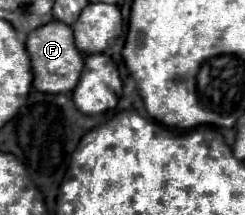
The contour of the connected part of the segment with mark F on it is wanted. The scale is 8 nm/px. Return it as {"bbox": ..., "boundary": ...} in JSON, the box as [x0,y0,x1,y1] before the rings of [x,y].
{"bbox":[26,20,84,94],"boundary":[[[52,20],[46,26],[40,26],[38,30],[28,34],[26,50],[30,54],[30,64],[32,64],[32,76],[34,76],[32,84],[38,92],[66,94],[74,90],[80,78],[80,72],[84,68],[84,56],[74,46],[74,36],[70,26],[58,20]]]}

